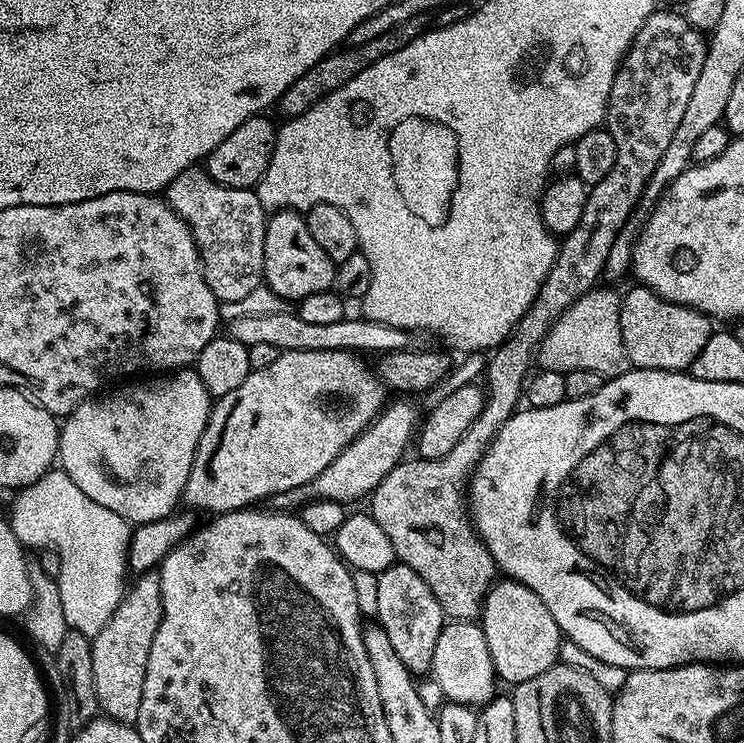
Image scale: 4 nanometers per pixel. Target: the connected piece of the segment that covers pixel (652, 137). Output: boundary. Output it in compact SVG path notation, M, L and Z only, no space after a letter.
M657 10L650 14L650 18L646 18L646 22L642 22L642 30L638 30L634 42L625 52L624 60L614 78L614 86L610 86L606 127L610 138L614 138L614 150L618 150L618 158L614 158L610 174L606 174L602 182L589 187L586 207L582 209L582 219L578 222L578 226L574 226L574 230L570 230L568 236L559 241L556 257L550 266L550 274L546 274L536 295L536 301L528 307L526 314L522 314L512 335L491 353L487 361L488 384L486 383L482 414L474 418L474 426L470 426L470 430L466 430L466 434L458 438L458 446L454 446L454 450L450 450L446 458L437 460L405 458L398 466L394 466L394 470L390 470L390 474L386 474L386 478L382 478L382 482L372 492L370 514L374 522L378 522L378 526L382 526L382 531L390 537L397 561L410 566L410 570L414 570L414 574L418 574L418 578L422 578L422 582L430 586L430 594L438 598L438 606L442 606L445 617L452 620L475 621L484 609L486 594L498 576L494 558L476 533L470 519L470 509L466 503L466 485L477 462L484 457L484 451L488 449L498 430L502 430L502 426L512 413L517 411L522 400L526 377L533 367L531 364L537 359L538 349L545 334L574 301L601 283L605 275L606 258L610 258L610 246L614 246L614 238L618 238L624 223L633 219L635 212L632 211L637 211L644 187L650 182L658 162L662 162L662 154L666 154L670 138L674 138L678 126L682 126L682 114L690 102L690 94L694 94L694 85L698 83L698 74L702 71L702 62L706 58L707 49L705 33L690 26L690 22L679 11Z

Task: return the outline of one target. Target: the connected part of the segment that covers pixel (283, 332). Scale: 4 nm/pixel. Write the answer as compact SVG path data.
M295 311L264 312L261 316L240 316L229 328L226 328L226 332L227 335L248 346L255 346L257 342L263 342L269 346L278 346L286 352L290 350L342 350L343 352L355 352L357 354L368 354L364 352L383 354L385 352L405 351L409 347L408 340L410 340L409 333L404 332L402 329L379 324L373 320L363 318L351 320L351 318L345 318L329 325L311 324L310 322L302 322L302 318Z

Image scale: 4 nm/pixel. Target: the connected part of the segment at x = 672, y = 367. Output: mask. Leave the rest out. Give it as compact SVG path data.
M635 286L623 293L620 302L622 342L632 368L649 368L659 372L684 372L691 369L702 346L712 337L713 317L693 308L663 300L649 288Z

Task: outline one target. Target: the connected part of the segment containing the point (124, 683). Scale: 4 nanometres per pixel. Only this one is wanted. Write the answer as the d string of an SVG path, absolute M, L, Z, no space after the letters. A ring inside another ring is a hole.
M151 571L136 578L137 582L125 593L109 622L91 639L92 669L99 711L121 724L133 725L142 702L146 663L150 645L157 633L162 616L159 573Z

